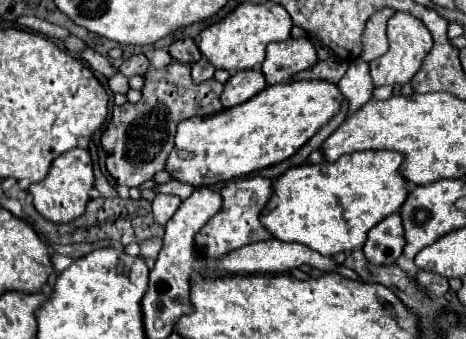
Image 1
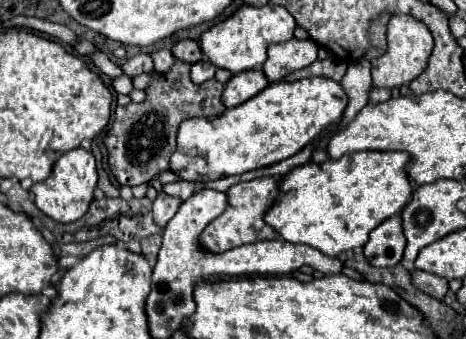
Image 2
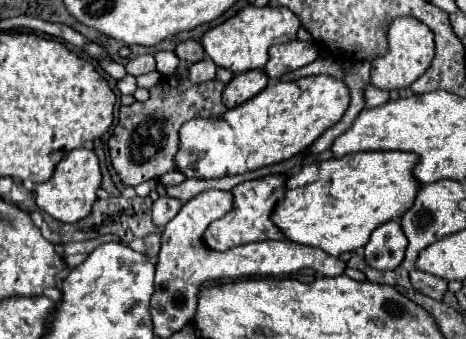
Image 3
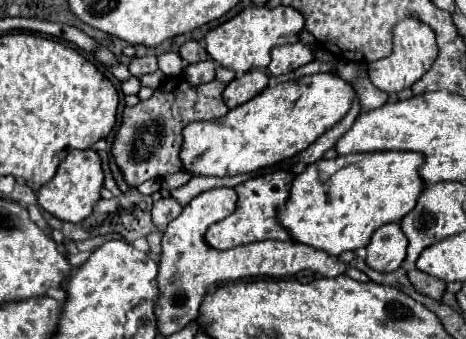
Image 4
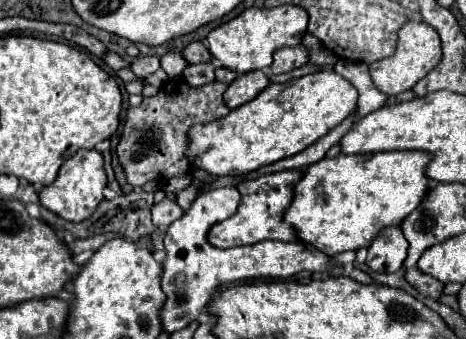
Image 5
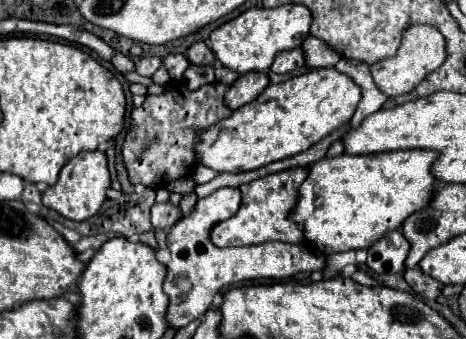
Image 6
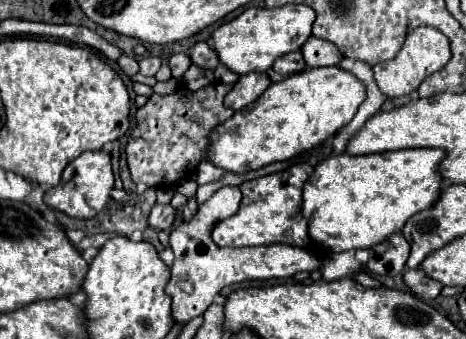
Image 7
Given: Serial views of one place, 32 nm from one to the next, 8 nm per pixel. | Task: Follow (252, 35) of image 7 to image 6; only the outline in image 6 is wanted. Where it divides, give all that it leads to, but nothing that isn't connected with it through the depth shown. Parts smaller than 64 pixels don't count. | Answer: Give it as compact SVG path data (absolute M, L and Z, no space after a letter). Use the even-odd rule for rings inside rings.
M298 4L278 6L270 10L268 8L248 8L238 18L212 30L210 50L222 64L226 64L226 68L238 74L246 74L252 70L266 72L272 66L274 56L278 52L292 50L302 44L302 40L308 36L310 18L312 14L304 6L298 6Z

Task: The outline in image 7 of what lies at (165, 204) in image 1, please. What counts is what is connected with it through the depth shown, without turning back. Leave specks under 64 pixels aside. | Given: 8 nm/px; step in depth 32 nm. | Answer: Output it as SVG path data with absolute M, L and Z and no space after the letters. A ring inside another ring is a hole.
M154 204L152 212L150 212L150 228L154 230L170 230L176 218L176 208L172 208L170 204Z

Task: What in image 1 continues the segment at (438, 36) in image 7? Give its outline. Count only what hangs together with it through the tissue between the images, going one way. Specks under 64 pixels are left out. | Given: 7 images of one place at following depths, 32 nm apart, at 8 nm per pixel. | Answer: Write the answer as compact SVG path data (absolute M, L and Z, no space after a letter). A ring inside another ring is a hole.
M394 12L392 18L388 20L388 42L390 42L390 50L384 56L370 62L370 76L374 80L374 86L386 86L386 84L396 86L396 84L410 82L412 76L420 70L420 64L428 54L428 50L432 50L434 46L428 28L418 18L406 12Z

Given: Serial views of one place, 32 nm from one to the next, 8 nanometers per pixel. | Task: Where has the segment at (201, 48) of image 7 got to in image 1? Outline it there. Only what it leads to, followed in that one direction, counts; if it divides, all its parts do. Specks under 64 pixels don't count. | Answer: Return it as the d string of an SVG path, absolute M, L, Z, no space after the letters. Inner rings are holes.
M184 38L184 40L176 40L170 48L168 48L168 52L170 52L170 56L174 58L174 60L178 60L178 62L198 62L200 58L202 58L202 54L200 54L200 50L198 50L198 46L194 44L194 40L192 38Z

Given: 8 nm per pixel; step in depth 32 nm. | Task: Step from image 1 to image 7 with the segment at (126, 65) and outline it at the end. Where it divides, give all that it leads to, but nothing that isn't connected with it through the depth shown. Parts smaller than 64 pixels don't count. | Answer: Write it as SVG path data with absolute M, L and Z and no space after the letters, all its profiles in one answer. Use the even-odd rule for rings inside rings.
M146 56L146 58L138 60L140 74L144 74L144 76L154 76L158 72L160 64L162 64L162 60L160 58L154 58L154 56Z

